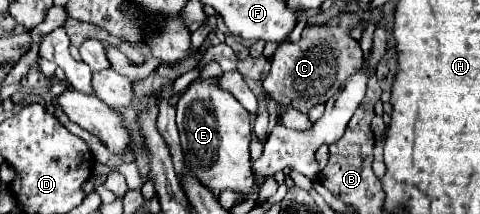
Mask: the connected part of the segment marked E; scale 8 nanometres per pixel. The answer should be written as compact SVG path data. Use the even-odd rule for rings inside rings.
M209 80L191 82L185 96L177 102L177 128L181 134L181 148L191 164L193 174L219 196L223 190L247 194L253 186L249 142L251 142L251 114L239 100L219 90Z

